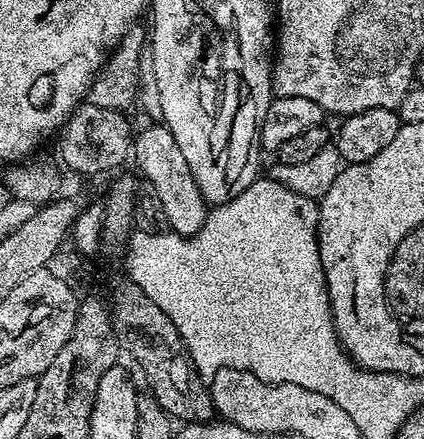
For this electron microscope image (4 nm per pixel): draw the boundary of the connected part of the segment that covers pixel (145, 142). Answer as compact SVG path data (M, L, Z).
M156 121L144 132L137 134L134 139L134 163L140 166L139 174L154 189L158 189L158 198L162 200L162 209L166 209L166 217L171 230L177 235L197 235L200 226L206 221L210 207L204 202L202 189L198 189L198 181L194 181L194 173L190 173L190 165L182 154L178 141L174 141L174 133Z

